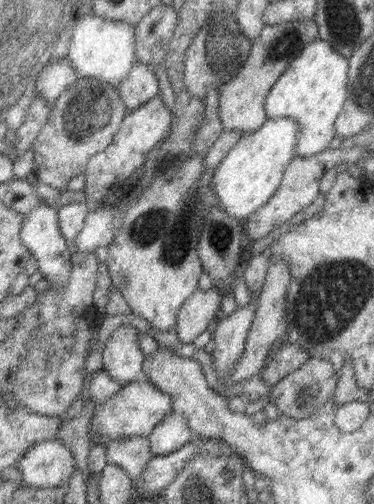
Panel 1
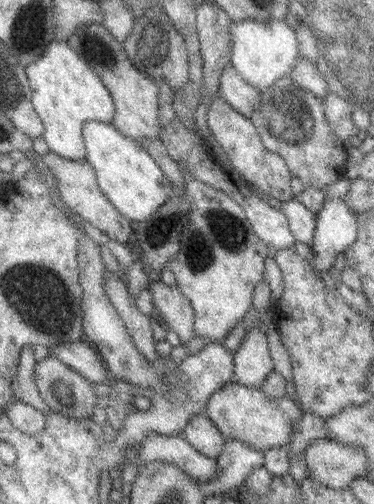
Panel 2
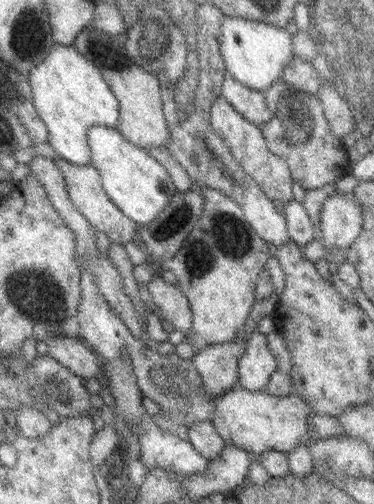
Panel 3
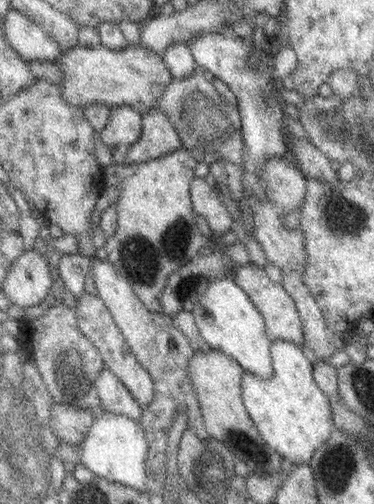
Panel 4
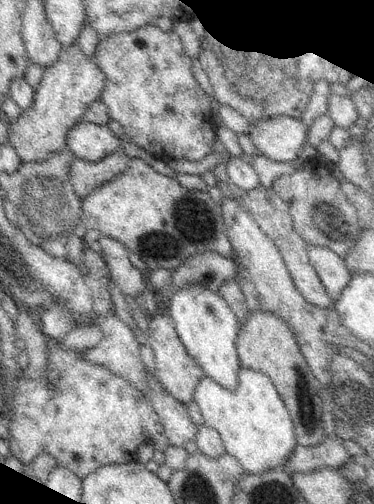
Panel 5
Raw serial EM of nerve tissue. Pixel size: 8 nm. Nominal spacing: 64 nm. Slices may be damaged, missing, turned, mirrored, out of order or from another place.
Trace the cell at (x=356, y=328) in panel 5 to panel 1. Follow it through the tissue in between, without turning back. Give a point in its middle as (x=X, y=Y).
(x=103, y=50)

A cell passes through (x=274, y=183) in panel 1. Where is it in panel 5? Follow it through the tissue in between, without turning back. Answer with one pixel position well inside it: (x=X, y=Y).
(x=207, y=327)

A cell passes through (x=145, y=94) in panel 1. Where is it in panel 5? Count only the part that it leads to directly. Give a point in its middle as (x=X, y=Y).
(x=329, y=266)

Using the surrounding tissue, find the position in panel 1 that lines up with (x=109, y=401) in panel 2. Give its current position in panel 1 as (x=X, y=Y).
(x=264, y=401)

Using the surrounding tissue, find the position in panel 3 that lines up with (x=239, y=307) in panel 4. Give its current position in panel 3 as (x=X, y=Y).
(x=132, y=200)

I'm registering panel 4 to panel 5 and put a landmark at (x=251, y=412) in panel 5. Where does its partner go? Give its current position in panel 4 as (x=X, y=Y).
(x=274, y=397)

